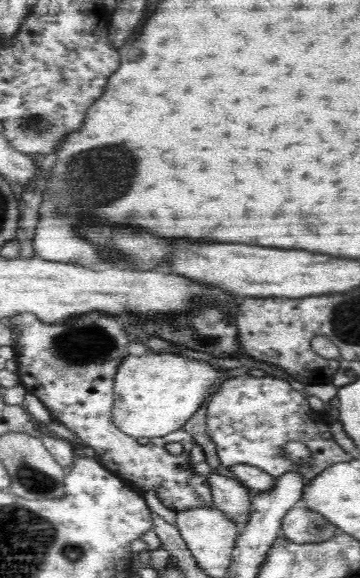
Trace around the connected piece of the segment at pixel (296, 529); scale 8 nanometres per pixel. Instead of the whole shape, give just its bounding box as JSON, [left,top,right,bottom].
[280,504,337,543]

